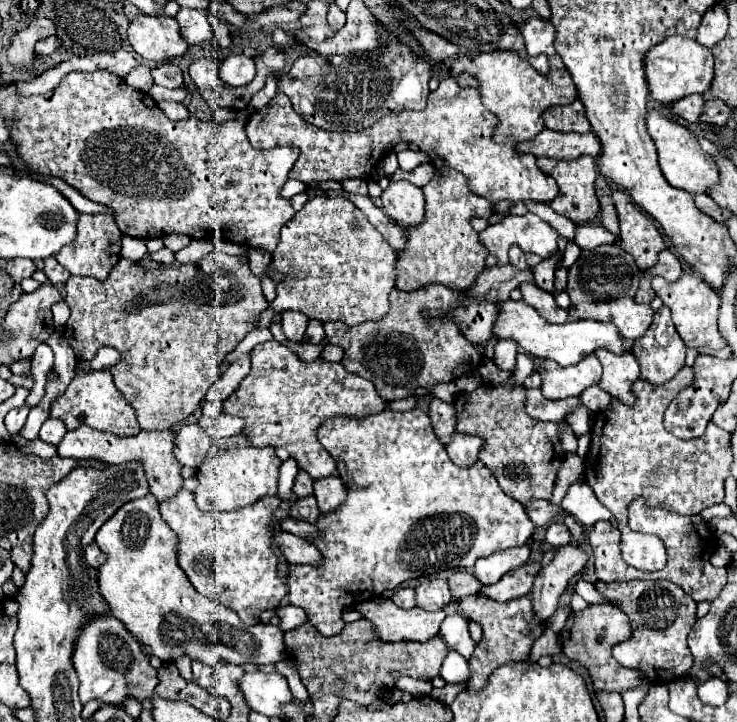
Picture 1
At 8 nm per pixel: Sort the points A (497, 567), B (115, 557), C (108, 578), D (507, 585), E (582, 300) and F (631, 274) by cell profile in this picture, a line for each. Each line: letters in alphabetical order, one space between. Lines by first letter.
A
B C
D
E F

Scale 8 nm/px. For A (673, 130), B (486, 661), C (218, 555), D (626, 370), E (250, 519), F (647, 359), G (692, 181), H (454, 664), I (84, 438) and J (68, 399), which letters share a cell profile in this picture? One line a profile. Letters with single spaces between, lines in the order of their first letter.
A G
B
C E
D
F
H
I
J

